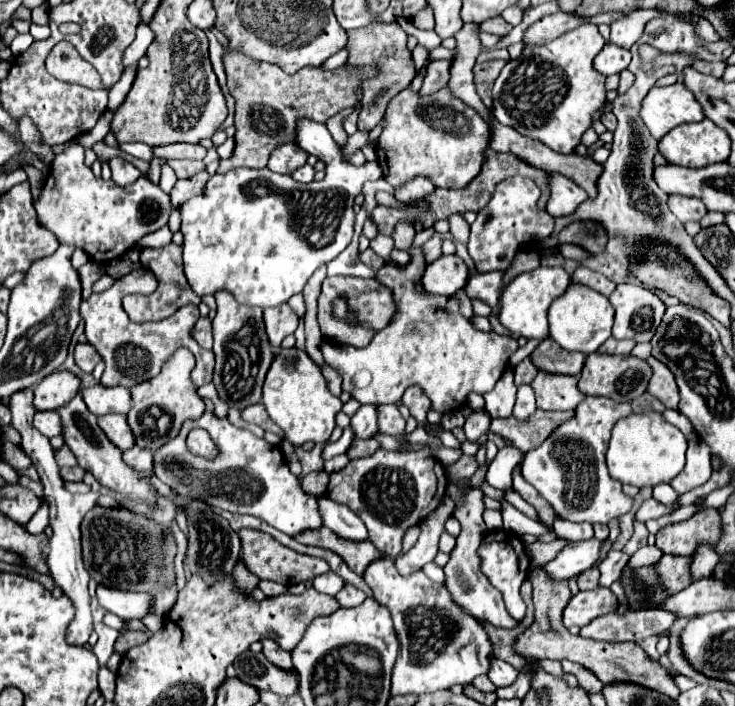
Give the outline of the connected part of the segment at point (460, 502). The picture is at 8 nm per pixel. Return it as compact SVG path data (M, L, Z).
M470 489L468 493L452 493L452 499L456 501L456 509L454 509L454 517L458 519L458 523L462 525L462 533L456 539L456 547L450 553L450 561L444 565L444 575L446 575L446 587L450 591L450 595L454 597L454 601L458 601L466 611L470 611L474 617L502 627L502 629L514 629L518 627L520 621L512 619L502 603L502 595L498 589L494 589L490 585L490 581L484 577L484 573L480 571L480 559L478 559L478 547L482 543L482 537L486 533L486 525L482 519L482 491L478 489Z

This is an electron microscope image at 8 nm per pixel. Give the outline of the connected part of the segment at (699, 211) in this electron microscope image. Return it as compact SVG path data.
M668 195L670 211L682 221L700 221L706 215L706 207L700 199L684 197L684 195Z

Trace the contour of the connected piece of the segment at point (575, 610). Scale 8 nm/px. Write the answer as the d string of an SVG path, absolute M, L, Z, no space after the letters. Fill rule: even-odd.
M598 587L592 591L580 591L570 599L570 603L564 609L564 627L578 625L584 627L596 617L602 617L606 613L612 613L618 609L618 601L610 589Z

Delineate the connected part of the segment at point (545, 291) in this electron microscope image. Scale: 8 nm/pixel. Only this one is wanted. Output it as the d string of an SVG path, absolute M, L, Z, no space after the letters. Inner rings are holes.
M540 265L534 271L518 275L502 293L500 297L500 323L516 333L518 337L524 335L528 339L546 337L548 335L548 307L554 299L558 299L566 287L570 285L570 275L562 267L544 267Z

